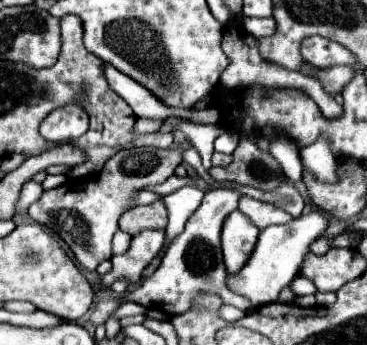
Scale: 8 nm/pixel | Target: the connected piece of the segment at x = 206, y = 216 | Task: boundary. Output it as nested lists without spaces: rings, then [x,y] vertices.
[[[216,188],[216,190],[206,192],[198,210],[188,218],[184,232],[176,236],[170,248],[166,250],[160,268],[152,276],[140,280],[140,284],[136,284],[132,292],[126,292],[126,296],[122,298],[122,304],[136,302],[136,304],[142,304],[144,308],[160,310],[168,316],[174,316],[174,314],[184,314],[190,308],[190,300],[200,290],[208,290],[208,292],[218,294],[224,304],[230,304],[230,306],[236,306],[248,312],[250,300],[234,294],[226,286],[226,266],[222,262],[222,250],[220,250],[222,222],[232,210],[238,208],[238,198],[240,194],[228,188]]]

